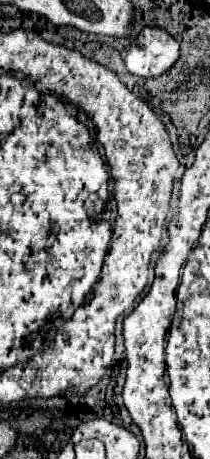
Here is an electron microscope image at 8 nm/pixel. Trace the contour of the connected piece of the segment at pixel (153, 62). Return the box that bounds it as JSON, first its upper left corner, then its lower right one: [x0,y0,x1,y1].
[125,26,179,78]

